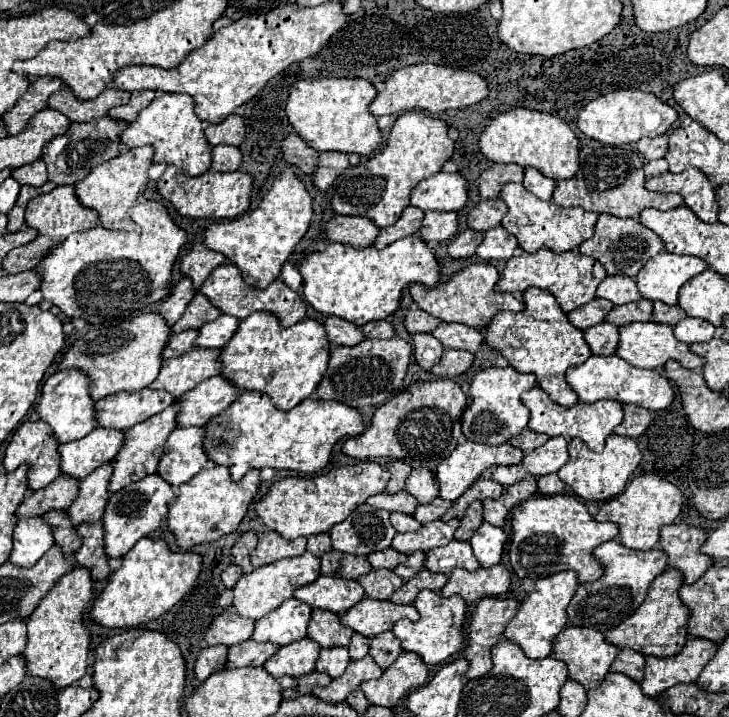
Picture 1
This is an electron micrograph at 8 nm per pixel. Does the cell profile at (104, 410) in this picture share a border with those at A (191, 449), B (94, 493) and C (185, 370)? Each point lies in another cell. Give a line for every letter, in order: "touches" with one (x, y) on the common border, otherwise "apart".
A: apart
B: apart
C: touches (165, 390)

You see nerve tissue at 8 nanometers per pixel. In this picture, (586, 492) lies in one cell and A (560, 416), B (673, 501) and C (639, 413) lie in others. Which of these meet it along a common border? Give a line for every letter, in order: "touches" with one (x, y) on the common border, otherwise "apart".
A: touches (588, 445)
B: touches (618, 494)
C: touches (624, 435)

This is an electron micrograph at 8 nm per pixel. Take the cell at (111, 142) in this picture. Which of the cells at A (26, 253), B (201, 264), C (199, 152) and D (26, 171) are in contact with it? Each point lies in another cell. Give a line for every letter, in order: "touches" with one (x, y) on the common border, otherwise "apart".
A: touches (65, 184)
B: apart
C: touches (122, 133)
D: touches (47, 170)

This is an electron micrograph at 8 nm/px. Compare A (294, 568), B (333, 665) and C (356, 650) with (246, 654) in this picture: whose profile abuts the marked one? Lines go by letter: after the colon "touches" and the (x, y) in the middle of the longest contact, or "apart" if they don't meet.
A: apart
B: apart
C: apart

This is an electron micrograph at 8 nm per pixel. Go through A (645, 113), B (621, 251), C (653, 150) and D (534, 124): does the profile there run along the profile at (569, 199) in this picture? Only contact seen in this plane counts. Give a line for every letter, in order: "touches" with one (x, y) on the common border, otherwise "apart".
A: touches (616, 146)
B: touches (618, 216)
C: touches (640, 154)
D: touches (572, 176)

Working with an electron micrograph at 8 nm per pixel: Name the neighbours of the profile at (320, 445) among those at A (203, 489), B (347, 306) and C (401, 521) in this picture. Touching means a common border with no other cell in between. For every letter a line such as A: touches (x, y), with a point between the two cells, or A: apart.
A: touches (230, 472)
B: apart
C: apart

